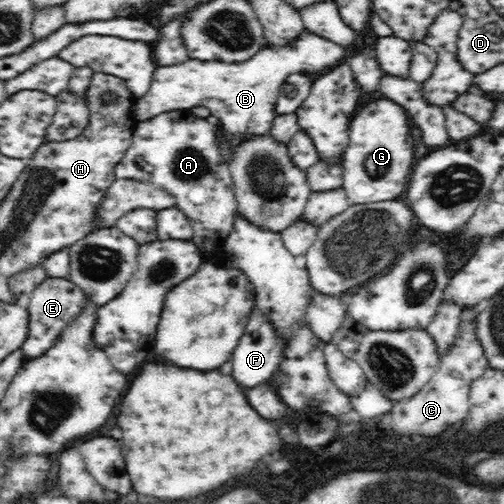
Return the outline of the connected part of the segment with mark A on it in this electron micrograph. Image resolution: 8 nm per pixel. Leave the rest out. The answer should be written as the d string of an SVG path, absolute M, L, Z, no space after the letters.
M190 110L163 112L152 120L138 123L132 132L132 144L115 168L115 178L152 182L173 196L175 208L182 211L192 225L192 241L201 250L204 263L212 262L215 253L205 252L203 240L214 242L220 249L232 230L238 208L233 178L220 153L220 141L218 126L196 118Z

